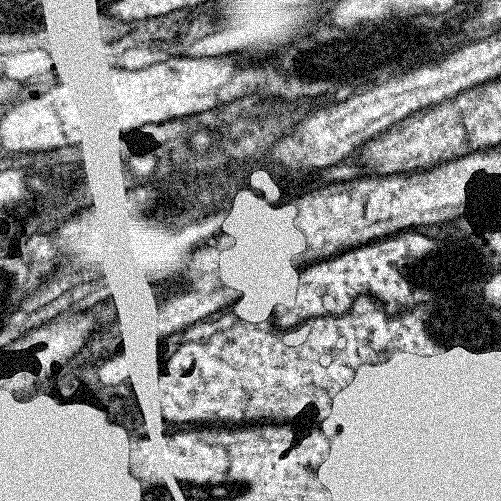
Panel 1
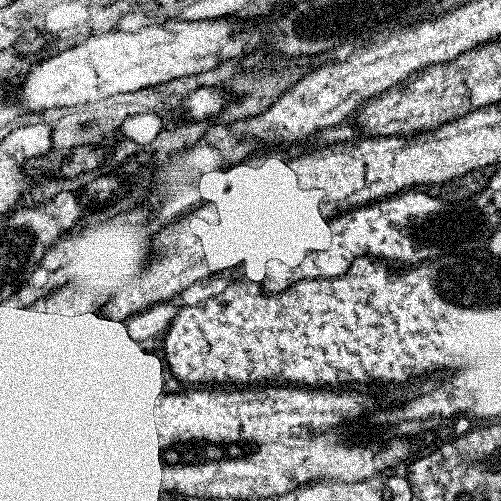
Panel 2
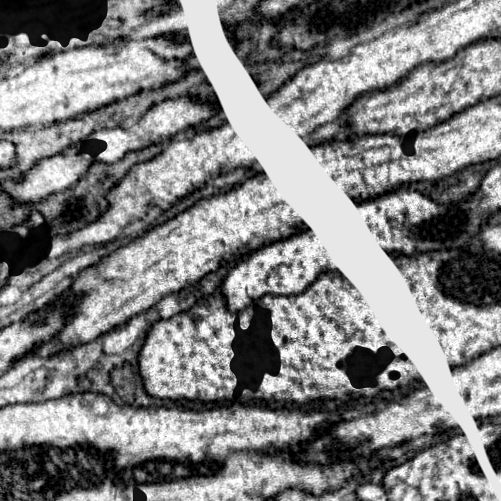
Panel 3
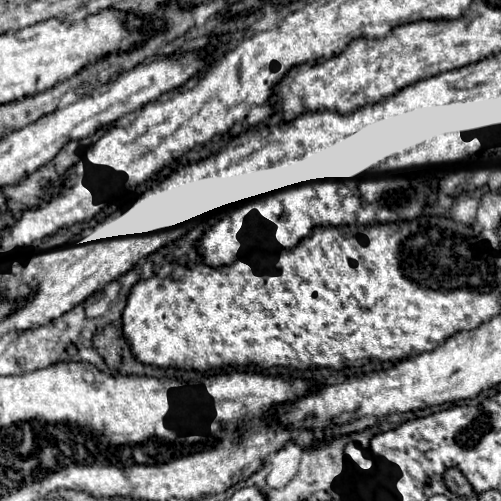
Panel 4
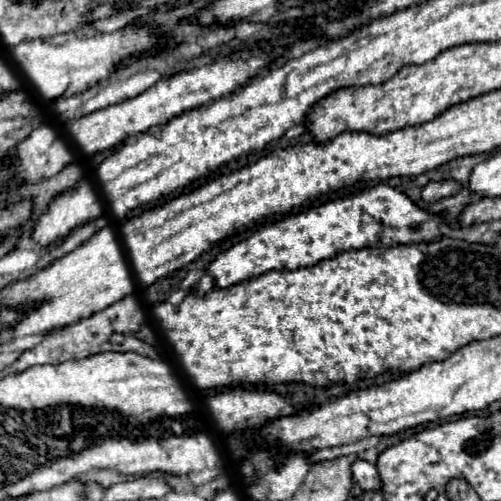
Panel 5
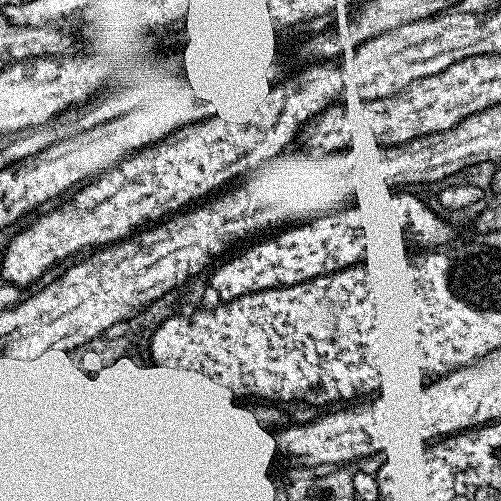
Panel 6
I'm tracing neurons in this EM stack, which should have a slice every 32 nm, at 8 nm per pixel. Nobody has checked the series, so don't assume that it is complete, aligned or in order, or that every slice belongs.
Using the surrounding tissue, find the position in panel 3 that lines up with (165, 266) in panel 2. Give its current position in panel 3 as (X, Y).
(138, 280)

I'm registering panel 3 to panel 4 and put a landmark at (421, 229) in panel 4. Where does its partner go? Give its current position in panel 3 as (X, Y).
(462, 253)

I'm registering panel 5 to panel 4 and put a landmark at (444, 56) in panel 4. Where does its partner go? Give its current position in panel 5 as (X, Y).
(489, 75)

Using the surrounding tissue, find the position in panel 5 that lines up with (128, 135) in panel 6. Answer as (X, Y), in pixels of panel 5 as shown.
(130, 119)

